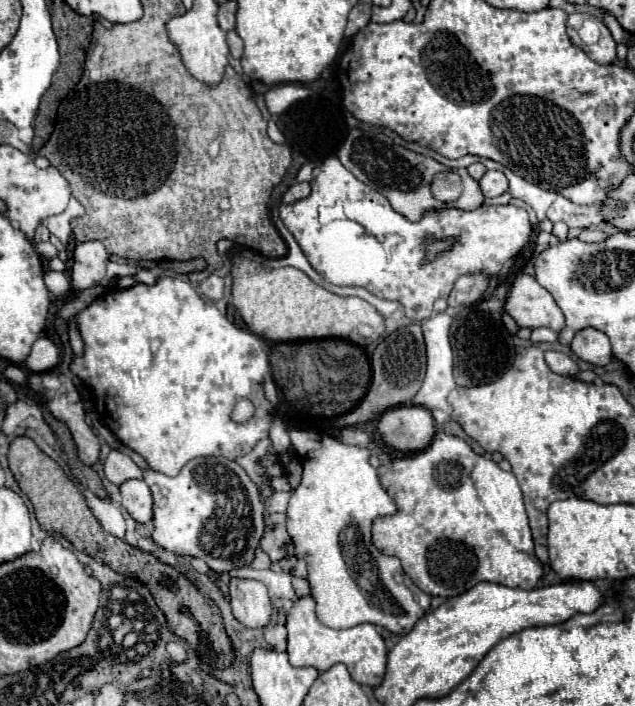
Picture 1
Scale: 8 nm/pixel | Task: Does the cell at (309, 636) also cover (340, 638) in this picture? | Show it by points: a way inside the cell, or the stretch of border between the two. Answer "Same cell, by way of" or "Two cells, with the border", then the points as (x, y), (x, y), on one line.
Same cell, by way of (330, 641)

